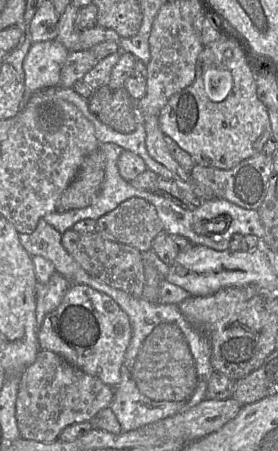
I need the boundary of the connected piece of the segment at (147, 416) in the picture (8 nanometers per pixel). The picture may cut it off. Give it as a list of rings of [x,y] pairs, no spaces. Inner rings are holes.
[[[129,294],[110,296],[129,316],[132,337],[120,369],[120,382],[114,388],[110,407],[99,411],[90,420],[93,429],[120,434],[140,429],[162,419],[184,412],[206,399],[209,380],[214,373],[208,338],[196,330],[183,316],[176,304],[152,303]]]

